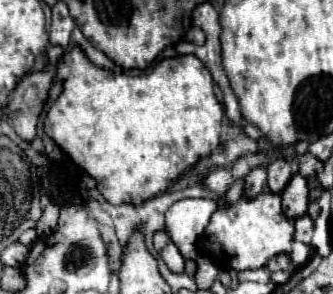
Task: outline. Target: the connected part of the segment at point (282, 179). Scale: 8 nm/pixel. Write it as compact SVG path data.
M278 158L266 170L268 170L268 188L272 192L282 192L292 176L292 162L288 162L286 158Z

